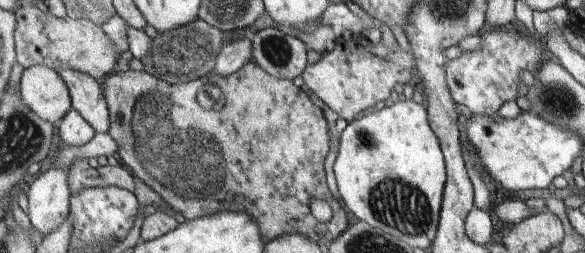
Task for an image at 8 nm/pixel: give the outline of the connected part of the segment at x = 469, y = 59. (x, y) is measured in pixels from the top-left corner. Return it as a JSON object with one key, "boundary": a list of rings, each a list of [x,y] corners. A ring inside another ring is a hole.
{"boundary":[[[493,28],[493,32],[482,31],[482,46],[474,51],[451,59],[446,67],[448,85],[457,104],[469,108],[471,114],[482,116],[497,113],[497,110],[518,96],[521,96],[521,71],[533,74],[543,61],[543,50],[539,48],[536,36],[523,36],[515,28]]]}

